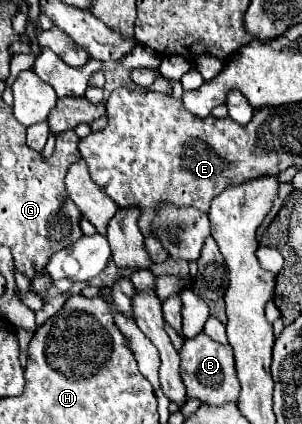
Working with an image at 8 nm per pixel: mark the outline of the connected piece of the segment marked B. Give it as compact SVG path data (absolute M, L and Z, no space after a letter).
M199 333L191 339L185 339L181 349L181 375L187 387L187 397L201 399L211 405L223 405L239 399L239 381L235 379L235 359L229 345L213 343L205 333Z

